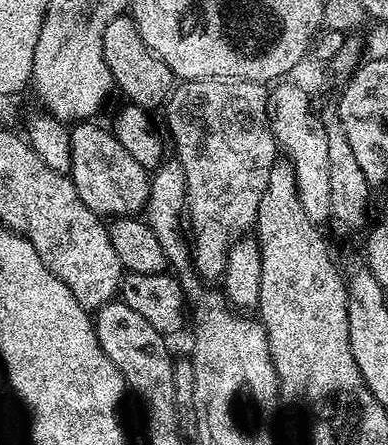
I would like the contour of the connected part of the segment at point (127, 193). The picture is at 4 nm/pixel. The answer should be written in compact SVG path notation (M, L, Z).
M79 122L76 128L70 129L71 133L71 171L69 179L77 190L81 202L89 206L96 216L100 218L114 218L117 216L139 216L146 209L149 190L151 189L151 176L148 169L141 166L141 162L136 162L129 153L125 151L125 146L117 142L117 138L99 122Z

